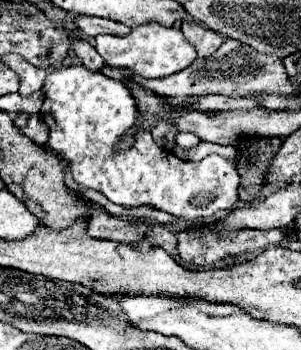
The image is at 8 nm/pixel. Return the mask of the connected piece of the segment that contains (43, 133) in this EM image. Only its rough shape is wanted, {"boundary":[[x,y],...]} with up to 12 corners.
{"boundary":[[38,114],[28,118],[24,132],[32,142],[44,146],[48,126]]}

